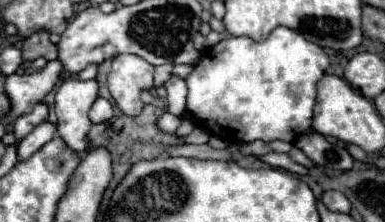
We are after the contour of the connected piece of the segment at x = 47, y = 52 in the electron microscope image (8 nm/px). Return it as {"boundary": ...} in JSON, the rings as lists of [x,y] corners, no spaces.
{"boundary":[[[44,31],[34,33],[28,41],[22,43],[22,59],[24,61],[34,61],[38,57],[44,57],[46,61],[54,61],[58,57],[56,45],[50,41],[50,35]]]}

